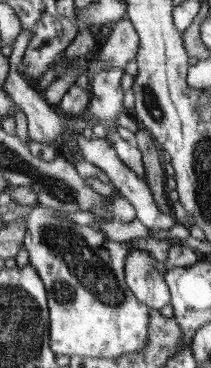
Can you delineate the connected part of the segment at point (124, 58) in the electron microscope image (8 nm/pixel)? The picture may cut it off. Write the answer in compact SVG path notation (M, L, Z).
M122 17L112 25L108 39L100 51L100 68L120 68L123 73L130 59L135 58L139 48L139 37L133 23Z

